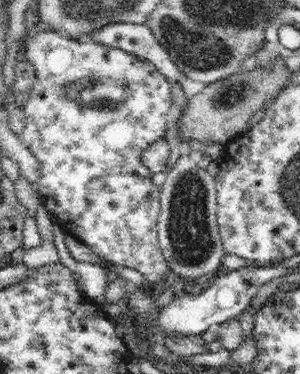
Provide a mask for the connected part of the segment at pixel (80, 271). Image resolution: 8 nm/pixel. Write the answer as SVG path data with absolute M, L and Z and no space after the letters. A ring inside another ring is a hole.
M53 220L53 234L55 234L55 244L59 248L59 258L61 258L61 264L67 266L69 270L73 270L73 274L79 278L81 282L81 288L83 292L93 300L97 302L101 308L107 304L105 302L105 290L107 290L107 284L109 284L109 278L107 278L107 272L103 266L99 264L89 264L89 262L79 262L75 260L69 252L67 252L67 246L63 242L63 232L61 226L57 224L57 220Z

